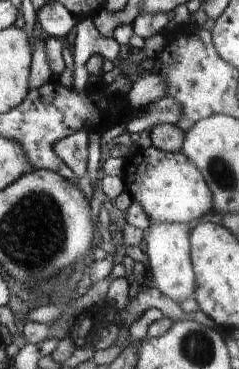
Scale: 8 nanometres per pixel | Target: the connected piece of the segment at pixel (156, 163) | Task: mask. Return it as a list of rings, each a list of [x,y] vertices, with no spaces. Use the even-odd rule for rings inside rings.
[[[155,147],[138,148],[123,163],[120,179],[132,200],[139,201],[153,223],[195,223],[214,208],[214,197],[205,177],[182,153],[167,153]]]

